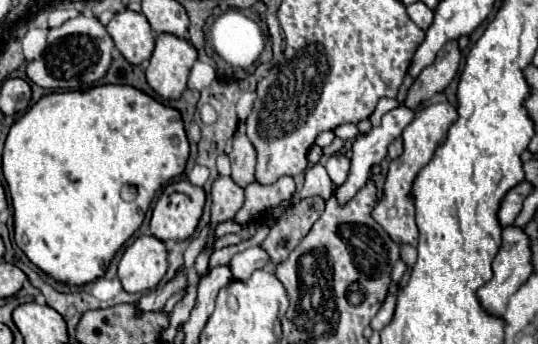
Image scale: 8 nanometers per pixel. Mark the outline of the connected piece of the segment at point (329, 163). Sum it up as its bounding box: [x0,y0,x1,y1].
[324,154,350,184]

